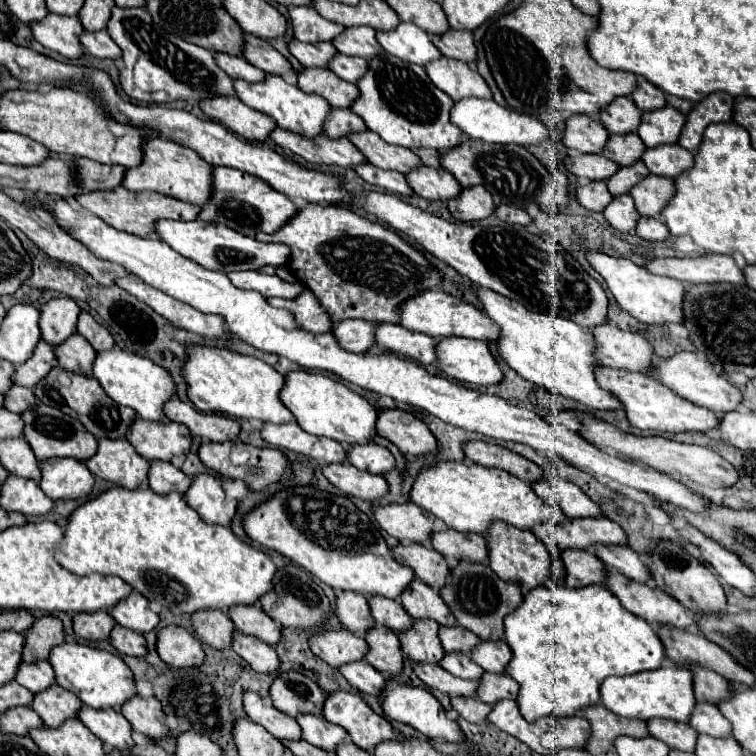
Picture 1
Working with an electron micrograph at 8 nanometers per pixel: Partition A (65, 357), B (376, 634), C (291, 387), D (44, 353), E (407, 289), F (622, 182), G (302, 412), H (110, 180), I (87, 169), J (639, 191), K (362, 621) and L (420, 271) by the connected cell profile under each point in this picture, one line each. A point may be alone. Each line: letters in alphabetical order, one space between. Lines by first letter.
A
B
C G
D
E L
F
H I
J
K

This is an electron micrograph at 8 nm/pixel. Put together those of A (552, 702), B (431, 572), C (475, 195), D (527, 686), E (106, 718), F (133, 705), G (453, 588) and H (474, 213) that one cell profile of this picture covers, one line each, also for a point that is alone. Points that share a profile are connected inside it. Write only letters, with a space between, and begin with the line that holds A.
A D
B
C H
E
F
G

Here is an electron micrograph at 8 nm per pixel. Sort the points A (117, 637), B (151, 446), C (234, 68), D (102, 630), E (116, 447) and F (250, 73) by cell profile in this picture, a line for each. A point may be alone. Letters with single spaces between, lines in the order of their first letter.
A
B
C F
D
E

